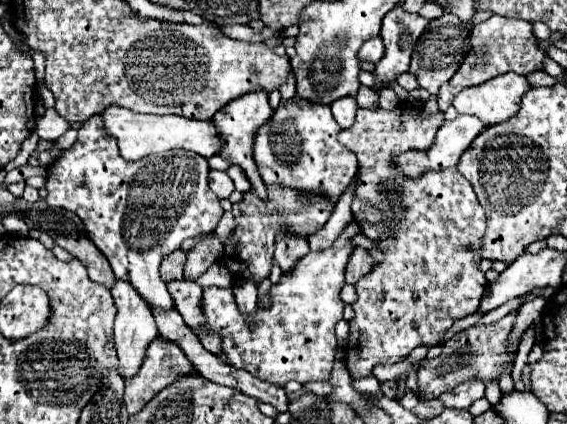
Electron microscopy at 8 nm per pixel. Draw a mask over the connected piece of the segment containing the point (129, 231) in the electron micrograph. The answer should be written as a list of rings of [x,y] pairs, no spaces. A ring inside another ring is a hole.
[[[100,116],[88,118],[78,130],[78,140],[74,146],[48,166],[46,202],[54,208],[64,208],[80,216],[90,240],[112,264],[116,278],[128,280],[150,308],[172,310],[172,296],[168,294],[166,282],[158,272],[162,258],[178,250],[186,238],[214,232],[224,214],[218,196],[208,188],[208,162],[206,158],[186,150],[170,150],[168,154],[156,154],[138,162],[126,162],[118,152],[116,140],[110,136],[98,136],[98,130],[102,130]]]

